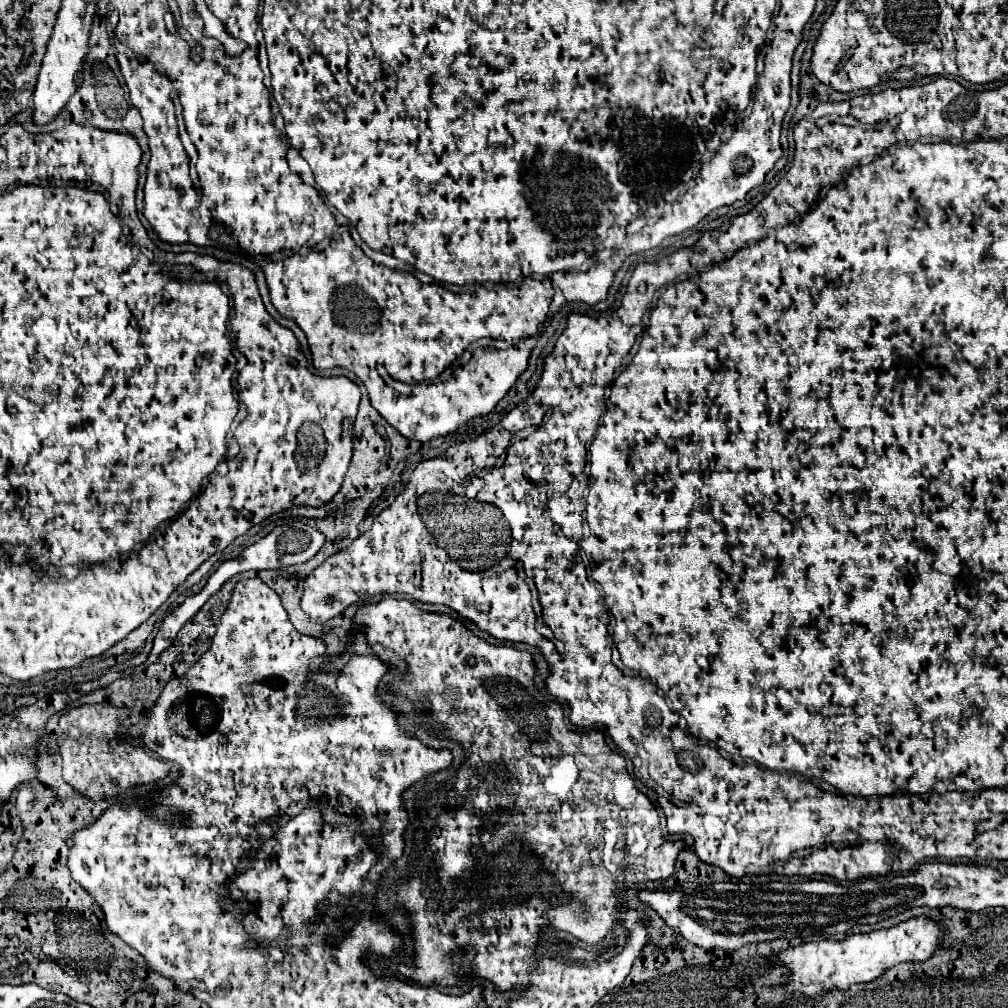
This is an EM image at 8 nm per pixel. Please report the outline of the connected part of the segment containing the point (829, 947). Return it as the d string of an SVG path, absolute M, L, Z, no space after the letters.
M912 918L912 920L900 922L898 926L890 930L874 930L870 934L852 934L850 938L842 942L836 942L836 940L806 942L802 946L778 952L778 958L782 964L786 964L792 970L786 982L788 990L794 992L796 996L802 994L812 1000L816 994L822 994L832 988L848 990L850 984L870 982L898 962L928 960L934 948L940 944L942 932L944 928L932 922L930 918Z

